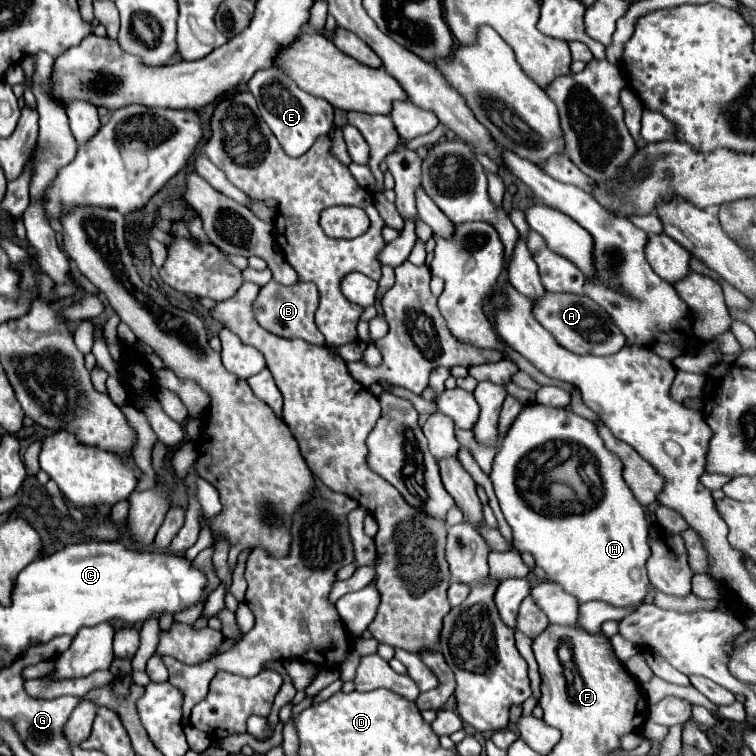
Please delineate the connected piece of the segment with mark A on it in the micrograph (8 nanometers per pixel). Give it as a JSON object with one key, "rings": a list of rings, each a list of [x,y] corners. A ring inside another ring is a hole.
{"rings":[[[545,294],[533,304],[533,314],[547,328],[555,340],[575,354],[615,354],[625,346],[625,336],[611,322],[607,312],[587,296],[575,294]]]}

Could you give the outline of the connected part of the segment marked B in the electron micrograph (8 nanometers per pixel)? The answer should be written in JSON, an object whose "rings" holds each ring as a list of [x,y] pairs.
{"rings":[[[271,280],[269,284],[265,284],[255,300],[255,318],[257,322],[267,328],[269,332],[277,334],[277,336],[283,336],[283,338],[301,338],[301,340],[307,340],[311,344],[317,344],[317,346],[327,346],[327,342],[323,340],[323,334],[319,332],[319,328],[315,326],[315,320],[313,320],[313,314],[315,314],[315,308],[319,304],[319,294],[317,294],[317,288],[315,284],[307,284],[307,282],[299,282],[295,286],[281,286],[277,284],[275,280]]]}

